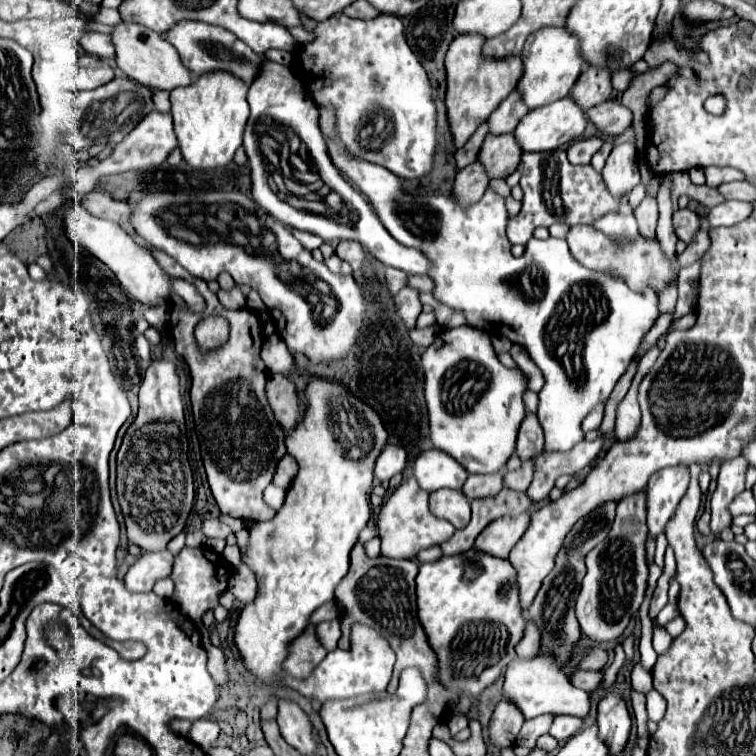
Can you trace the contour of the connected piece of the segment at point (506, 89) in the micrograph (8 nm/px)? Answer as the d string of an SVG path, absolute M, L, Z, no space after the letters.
M458 34L446 52L446 114L452 140L462 148L474 130L488 120L498 104L516 88L522 74L520 56L510 58L484 58L480 54L484 38L478 34Z

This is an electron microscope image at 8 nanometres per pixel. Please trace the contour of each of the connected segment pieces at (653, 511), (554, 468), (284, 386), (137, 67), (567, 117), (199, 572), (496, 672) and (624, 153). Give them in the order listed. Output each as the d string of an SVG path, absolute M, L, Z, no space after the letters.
M686 464L662 468L654 476L650 476L646 486L648 496L646 512L648 512L648 530L652 536L658 536L664 530L680 498L686 494L688 482L690 482L690 470L686 468Z
M602 438L588 442L582 440L582 444L576 444L570 452L542 452L536 456L534 462L534 478L528 486L528 496L534 502L542 502L548 498L550 490L554 488L554 482L558 476L564 474L576 474L586 464L592 462L592 458L600 452Z
M270 374L266 382L266 398L274 412L274 418L286 428L286 432L298 424L300 404L292 380L282 374Z
M118 22L112 32L114 48L116 48L116 66L132 80L136 80L142 86L154 88L154 90L174 90L178 86L188 86L192 82L190 72L182 66L178 52L172 44L168 44L160 34L148 30L146 26L134 24L134 22Z
M566 96L554 104L530 110L516 126L514 140L524 152L544 152L544 150L554 150L562 144L568 144L570 140L578 138L584 132L584 128L586 128L584 112L572 102L570 96Z
M198 546L198 548L184 548L176 558L174 558L174 568L170 578L176 584L176 590L172 594L174 604L178 604L182 616L190 618L192 622L200 624L202 616L206 610L214 610L218 606L220 594L228 588L228 578L230 578L230 566L224 560L222 554L214 552L208 546Z
M470 548L468 552L462 552L458 556L442 556L438 562L432 562L432 564L420 564L420 570L418 570L418 576L416 576L416 602L418 602L418 616L422 620L422 628L426 628L426 638L430 638L430 646L434 648L436 652L436 658L438 658L438 682L444 686L444 688L450 688L450 692L454 694L460 694L460 696L480 696L480 692L484 688L488 688L490 684L494 684L506 670L506 666L516 658L516 652L514 652L514 646L520 642L522 634L524 634L524 626L526 626L526 620L522 616L522 610L520 610L520 604L518 604L518 584L516 584L516 576L514 576L514 568L510 566L508 560L500 560L500 558L492 558L492 556L486 556L474 548Z
M634 144L614 146L606 160L606 166L602 168L602 180L616 200L626 196L636 184L640 184L638 152Z

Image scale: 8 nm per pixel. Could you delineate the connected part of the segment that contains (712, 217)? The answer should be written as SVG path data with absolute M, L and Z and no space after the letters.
M726 200L718 206L714 206L708 214L710 226L732 226L742 220L746 220L752 214L752 204L750 202L738 202L738 200Z

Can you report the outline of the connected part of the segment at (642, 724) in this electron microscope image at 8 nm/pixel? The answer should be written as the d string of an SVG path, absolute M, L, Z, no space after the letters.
M632 690L630 698L632 698L634 716L636 716L636 722L638 722L638 736L644 736L644 734L648 734L648 730L646 730L646 720L648 720L648 716L646 716L646 696L642 692Z

